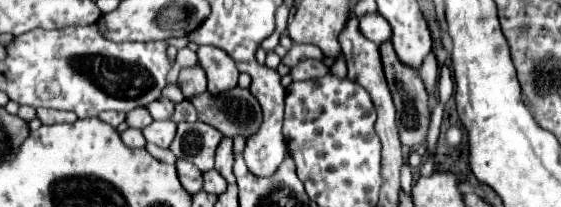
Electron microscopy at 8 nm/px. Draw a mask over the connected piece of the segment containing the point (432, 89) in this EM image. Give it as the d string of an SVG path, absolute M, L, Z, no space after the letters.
M429 53L425 59L423 59L423 65L421 65L421 79L425 81L425 87L427 87L427 93L431 95L431 99L435 101L435 93L437 93L437 73L439 73L439 65L437 65L437 59L433 53Z

